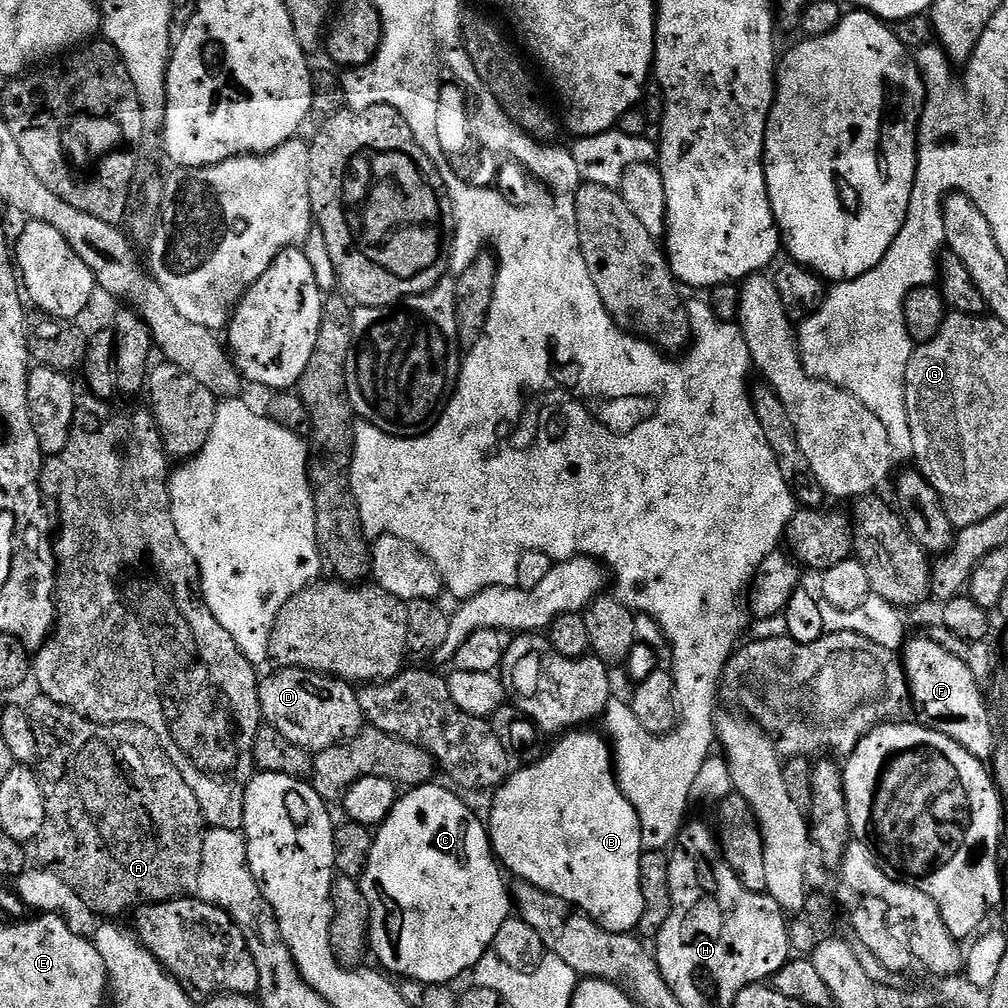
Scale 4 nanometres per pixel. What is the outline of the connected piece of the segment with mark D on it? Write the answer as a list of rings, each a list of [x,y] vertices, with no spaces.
[[[280,668],[273,676],[260,680],[260,715],[271,727],[286,734],[290,742],[313,754],[354,739],[366,724],[357,689],[349,681],[338,680],[335,676],[324,676],[305,668]]]

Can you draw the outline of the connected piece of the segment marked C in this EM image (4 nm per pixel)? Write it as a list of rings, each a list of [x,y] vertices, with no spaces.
[[[436,782],[423,784],[420,788],[405,791],[397,799],[396,805],[390,810],[390,814],[384,819],[383,824],[375,829],[368,864],[365,866],[364,873],[360,876],[358,883],[370,910],[368,943],[374,960],[376,956],[377,962],[381,964],[377,965],[385,973],[391,974],[393,977],[400,976],[399,978],[403,978],[404,980],[417,980],[418,982],[426,982],[427,984],[452,984],[456,982],[456,979],[463,972],[466,972],[466,974],[471,973],[473,968],[485,959],[484,955],[489,955],[490,949],[495,942],[495,935],[498,934],[498,928],[510,916],[510,888],[507,883],[504,885],[505,873],[502,871],[501,865],[498,863],[492,851],[492,841],[488,835],[485,821],[483,819],[479,820],[455,796],[457,793],[451,787],[448,787],[449,789],[439,788],[438,785],[439,783]]]

